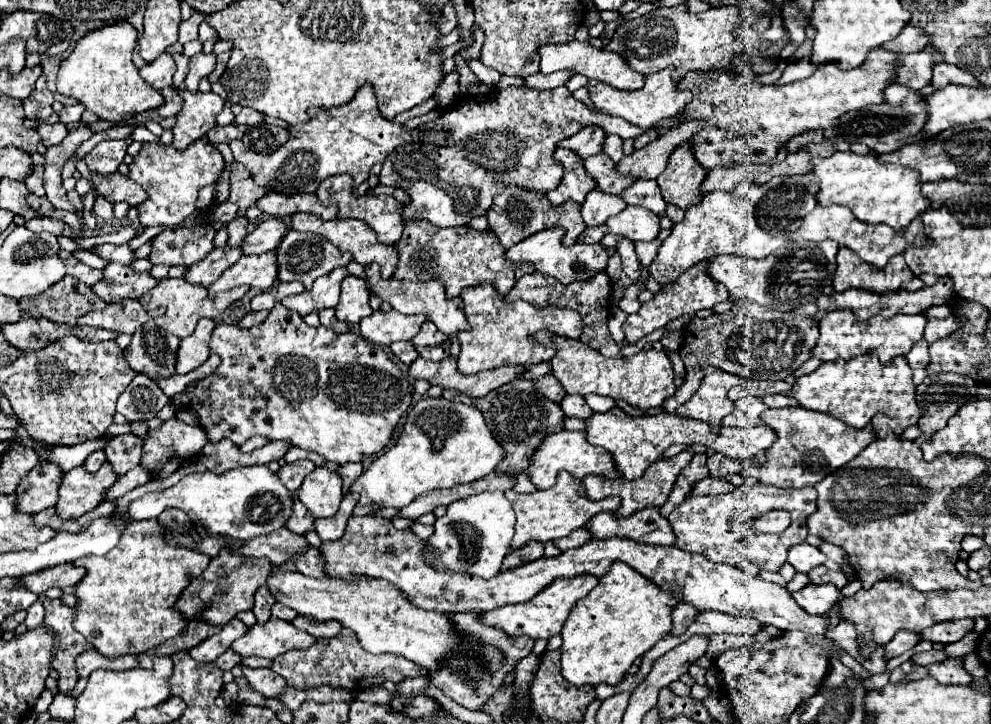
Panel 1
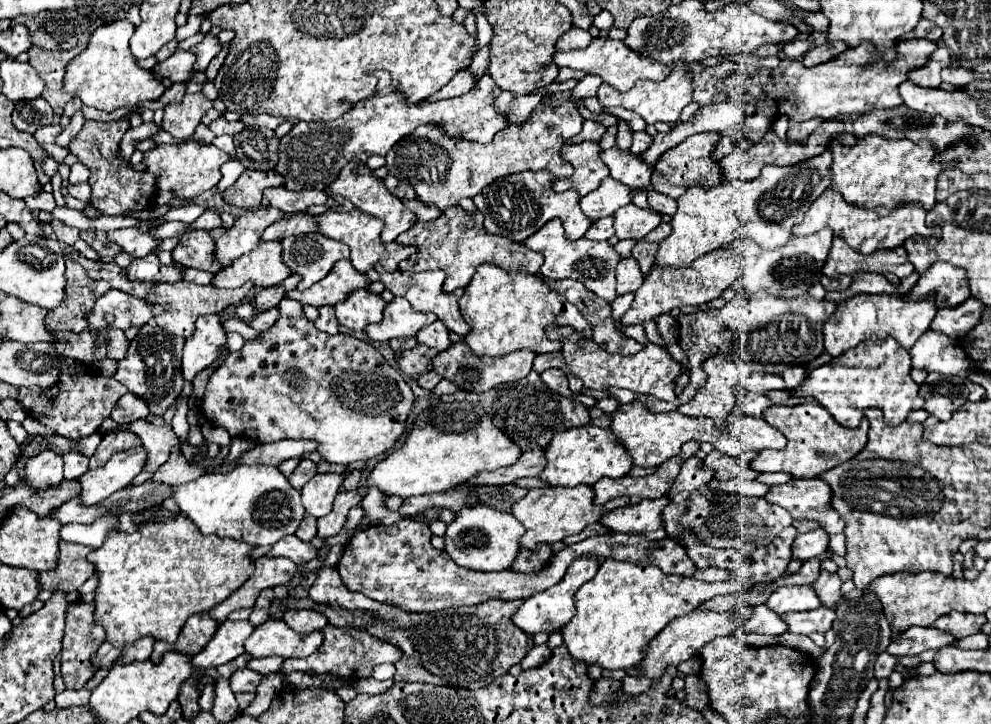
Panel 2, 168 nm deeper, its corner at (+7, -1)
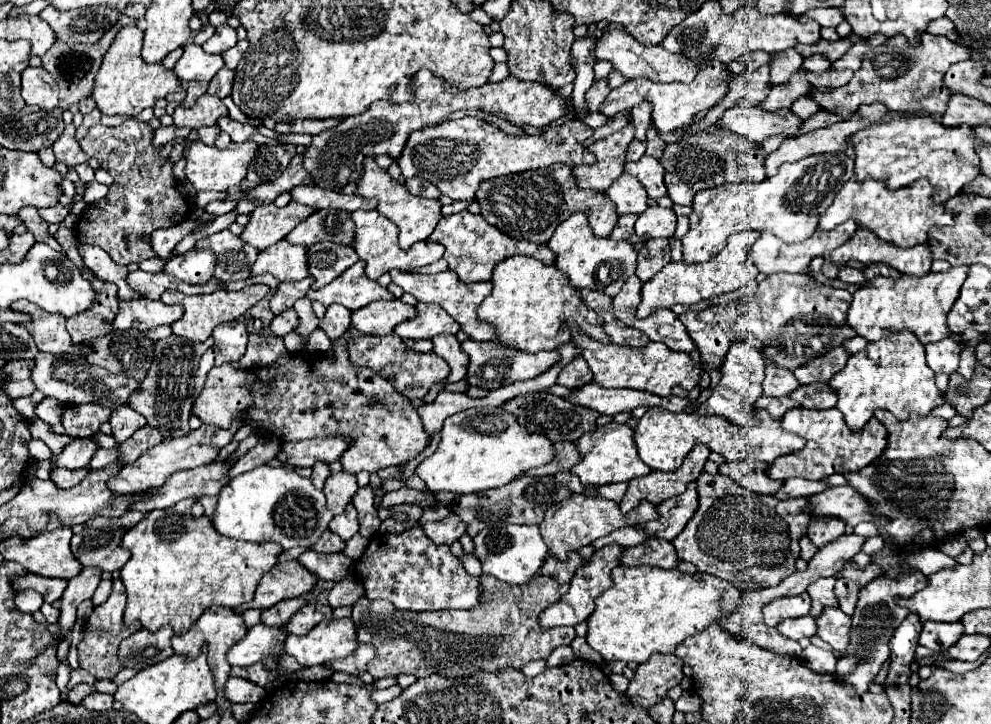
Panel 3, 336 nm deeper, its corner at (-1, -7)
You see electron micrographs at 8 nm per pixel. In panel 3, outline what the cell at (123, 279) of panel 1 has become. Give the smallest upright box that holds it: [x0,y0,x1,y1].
[165,249,213,285]

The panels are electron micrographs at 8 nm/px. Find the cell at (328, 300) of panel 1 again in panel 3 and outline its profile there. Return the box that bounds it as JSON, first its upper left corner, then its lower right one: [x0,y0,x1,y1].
[307,261,395,311]

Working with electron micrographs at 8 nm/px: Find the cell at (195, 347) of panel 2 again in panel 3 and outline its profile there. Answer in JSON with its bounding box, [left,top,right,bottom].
[213,321,249,365]

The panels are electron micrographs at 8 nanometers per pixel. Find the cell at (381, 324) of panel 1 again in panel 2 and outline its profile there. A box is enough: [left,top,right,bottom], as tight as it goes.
[365,297,437,341]

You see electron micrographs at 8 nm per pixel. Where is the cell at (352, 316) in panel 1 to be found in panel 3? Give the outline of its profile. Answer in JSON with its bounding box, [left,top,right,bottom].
[351,299,415,335]

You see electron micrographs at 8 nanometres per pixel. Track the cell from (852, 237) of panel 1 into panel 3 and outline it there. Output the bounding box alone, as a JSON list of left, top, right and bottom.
[819,175,953,249]

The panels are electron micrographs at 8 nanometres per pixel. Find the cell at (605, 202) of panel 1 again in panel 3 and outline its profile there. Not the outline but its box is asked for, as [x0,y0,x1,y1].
[605,173,647,215]

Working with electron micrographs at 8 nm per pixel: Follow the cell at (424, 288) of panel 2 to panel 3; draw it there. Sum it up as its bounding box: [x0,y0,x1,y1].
[391,269,497,341]

